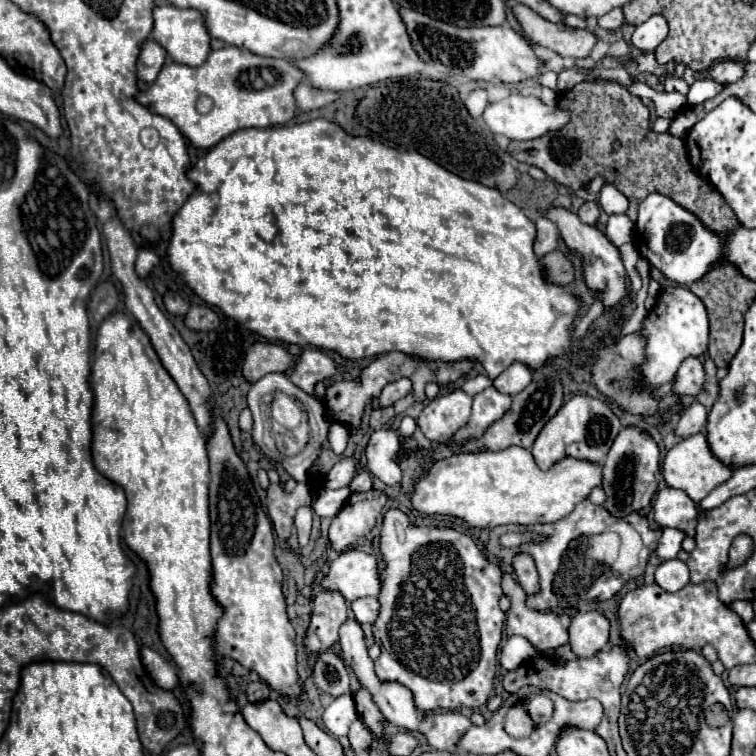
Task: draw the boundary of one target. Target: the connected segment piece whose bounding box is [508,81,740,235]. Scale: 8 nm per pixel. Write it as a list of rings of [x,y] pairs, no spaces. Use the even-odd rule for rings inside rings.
[[[578,83],[558,95],[558,105],[572,113],[570,123],[562,131],[548,133],[534,141],[510,141],[508,153],[516,161],[542,169],[556,183],[572,191],[582,189],[596,175],[604,175],[608,183],[614,183],[628,197],[630,207],[626,215],[632,221],[638,203],[650,193],[660,193],[696,215],[706,223],[706,229],[712,229],[712,233],[728,235],[732,229],[740,227],[738,221],[722,217],[724,199],[720,193],[710,191],[704,179],[694,171],[684,141],[650,131],[648,107],[638,97],[630,95],[620,83]],[[614,141],[620,141],[618,151],[612,147]]]

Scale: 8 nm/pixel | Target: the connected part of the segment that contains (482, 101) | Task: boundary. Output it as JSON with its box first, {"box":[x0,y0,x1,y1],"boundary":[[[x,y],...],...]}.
{"box":[464,89,488,119],"boundary":[[[476,89],[476,91],[472,91],[472,93],[466,97],[464,105],[466,105],[466,109],[472,113],[472,117],[476,117],[476,119],[482,117],[482,113],[484,113],[484,109],[486,109],[486,105],[488,105],[486,89]]]}

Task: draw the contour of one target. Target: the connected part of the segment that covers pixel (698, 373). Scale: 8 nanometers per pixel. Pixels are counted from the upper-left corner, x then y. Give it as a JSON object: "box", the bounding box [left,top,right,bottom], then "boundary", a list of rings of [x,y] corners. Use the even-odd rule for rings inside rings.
{"box":[672,357,704,397],"boundary":[[[688,357],[682,361],[680,369],[674,375],[674,385],[672,393],[682,397],[682,395],[692,395],[696,397],[704,387],[704,369],[698,357]]]}

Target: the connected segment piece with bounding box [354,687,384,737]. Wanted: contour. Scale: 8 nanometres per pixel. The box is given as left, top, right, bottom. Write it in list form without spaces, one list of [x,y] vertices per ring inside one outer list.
[[[360,687],[354,695],[356,701],[356,711],[360,715],[360,719],[364,721],[364,725],[376,735],[376,737],[384,737],[384,717],[380,715],[380,709],[376,707],[376,703],[372,701],[372,695],[368,693],[368,689]]]

